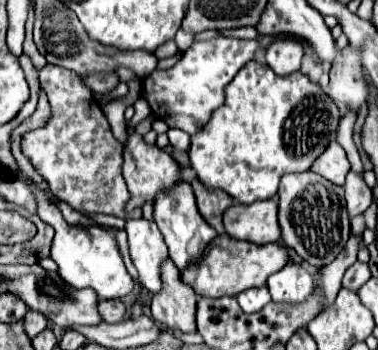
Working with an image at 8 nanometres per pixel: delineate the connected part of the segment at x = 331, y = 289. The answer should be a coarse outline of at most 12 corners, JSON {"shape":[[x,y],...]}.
{"shape":[[350,235],[342,253],[322,267],[326,305],[334,303],[344,271],[356,261],[362,237]]}

